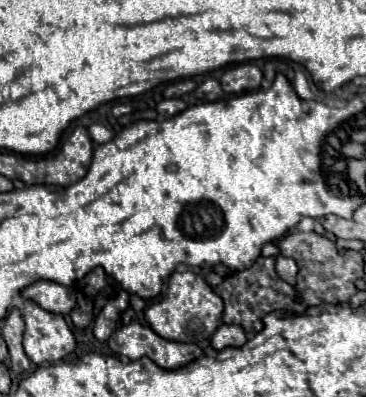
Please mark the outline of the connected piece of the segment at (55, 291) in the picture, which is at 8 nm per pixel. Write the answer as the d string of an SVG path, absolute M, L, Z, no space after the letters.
M36 281L22 291L22 297L38 303L42 309L50 313L60 313L60 315L66 315L74 307L68 289L54 281Z

